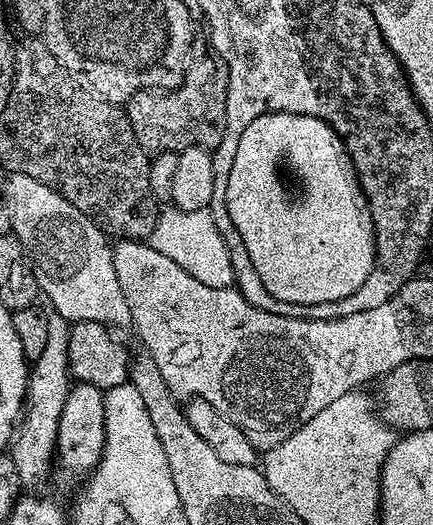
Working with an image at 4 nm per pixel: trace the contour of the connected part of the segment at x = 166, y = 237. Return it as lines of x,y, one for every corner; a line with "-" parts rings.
169,206
162,211
155,222
155,230
147,238
147,243
159,254
167,254
171,262
183,266
187,274
199,278
199,282
216,288
227,288
233,284
231,254
215,226
208,210
179,210

